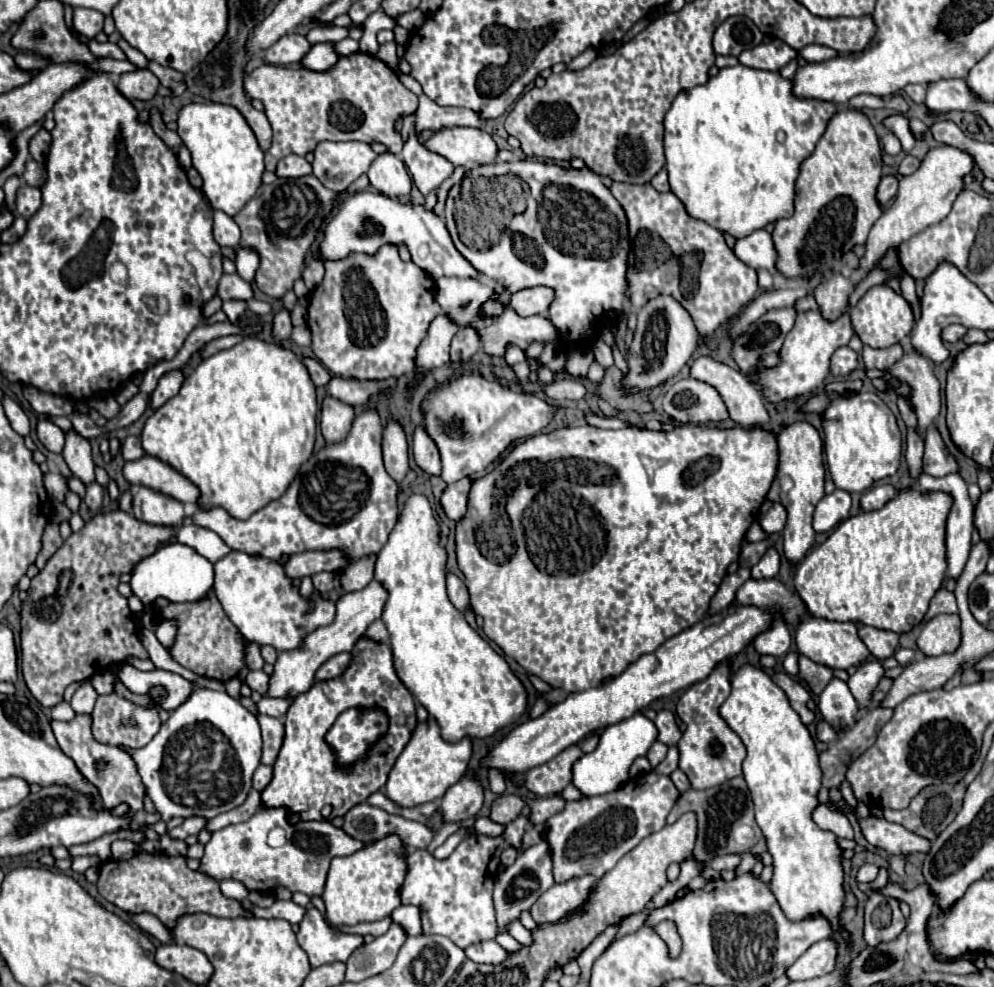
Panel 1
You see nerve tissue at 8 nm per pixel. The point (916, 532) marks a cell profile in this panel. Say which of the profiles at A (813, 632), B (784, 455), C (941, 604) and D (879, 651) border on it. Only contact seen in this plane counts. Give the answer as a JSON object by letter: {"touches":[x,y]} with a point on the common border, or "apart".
{"A":{"touches":[834,620]},"B":{"touches":[805,555]},"C":{"touches":[929,603]},"D":{"touches":[879,628]}}

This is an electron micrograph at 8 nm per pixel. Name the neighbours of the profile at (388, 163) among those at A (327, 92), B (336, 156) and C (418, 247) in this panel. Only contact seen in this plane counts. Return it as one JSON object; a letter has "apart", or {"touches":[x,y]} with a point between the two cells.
{"A":{"touches":[393,152]},"B":{"touches":[371,163]},"C":{"touches":[386,194]}}

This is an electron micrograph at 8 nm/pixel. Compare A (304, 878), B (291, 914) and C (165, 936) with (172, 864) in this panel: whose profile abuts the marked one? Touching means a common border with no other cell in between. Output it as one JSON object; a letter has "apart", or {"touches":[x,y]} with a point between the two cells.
{"A":{"touches":[209,875]},"B":{"touches":[247,908]},"C":{"touches":[153,916]}}

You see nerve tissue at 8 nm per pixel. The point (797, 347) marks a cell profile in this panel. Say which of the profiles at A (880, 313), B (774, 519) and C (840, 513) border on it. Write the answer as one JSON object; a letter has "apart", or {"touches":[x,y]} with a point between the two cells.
{"A":{"touches":[850,319]},"B":"apart","C":"apart"}

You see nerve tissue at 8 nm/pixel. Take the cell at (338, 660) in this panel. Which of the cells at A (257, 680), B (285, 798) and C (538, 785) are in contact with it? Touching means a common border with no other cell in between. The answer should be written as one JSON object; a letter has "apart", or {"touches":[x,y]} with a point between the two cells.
{"A":"apart","B":{"touches":[340,674]},"C":"apart"}

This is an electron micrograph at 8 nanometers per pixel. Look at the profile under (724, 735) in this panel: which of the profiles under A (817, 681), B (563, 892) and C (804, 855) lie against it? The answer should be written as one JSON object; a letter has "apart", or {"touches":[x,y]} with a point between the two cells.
{"A":"apart","B":"apart","C":{"touches":[731,728]}}

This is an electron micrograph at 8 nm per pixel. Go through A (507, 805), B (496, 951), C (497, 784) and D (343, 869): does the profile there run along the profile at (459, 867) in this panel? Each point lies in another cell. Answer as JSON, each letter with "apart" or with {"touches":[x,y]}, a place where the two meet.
{"A":{"touches":[513,819]},"B":{"touches":[478,942]},"C":"apart","D":{"touches":[403,880]}}

